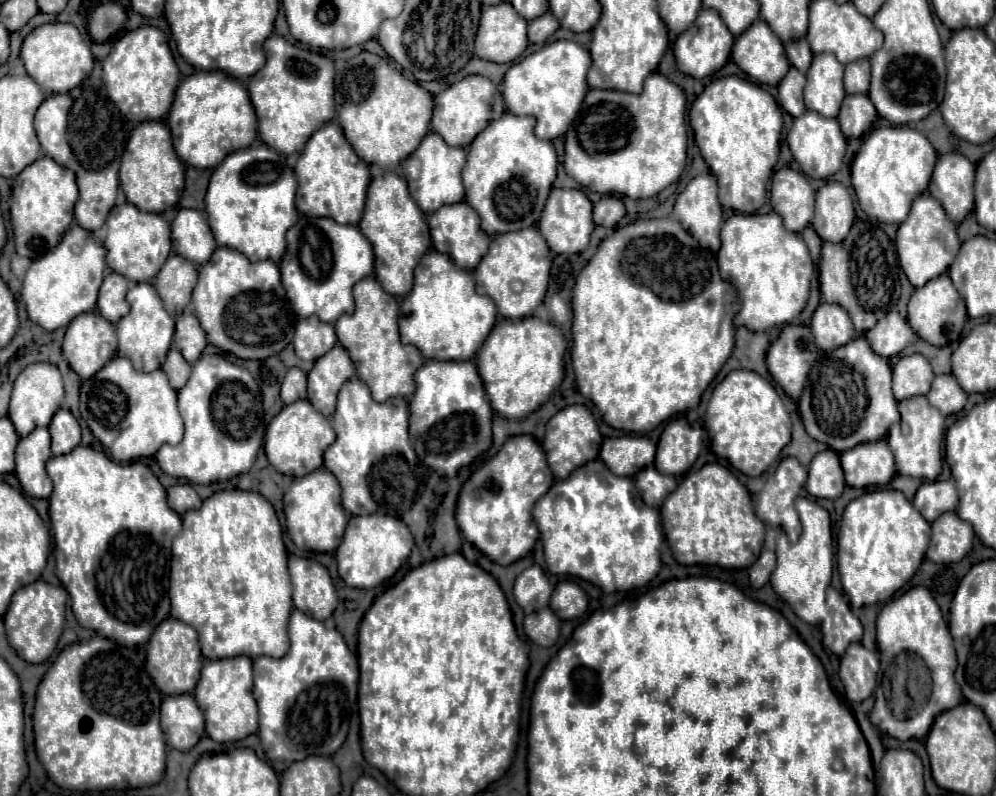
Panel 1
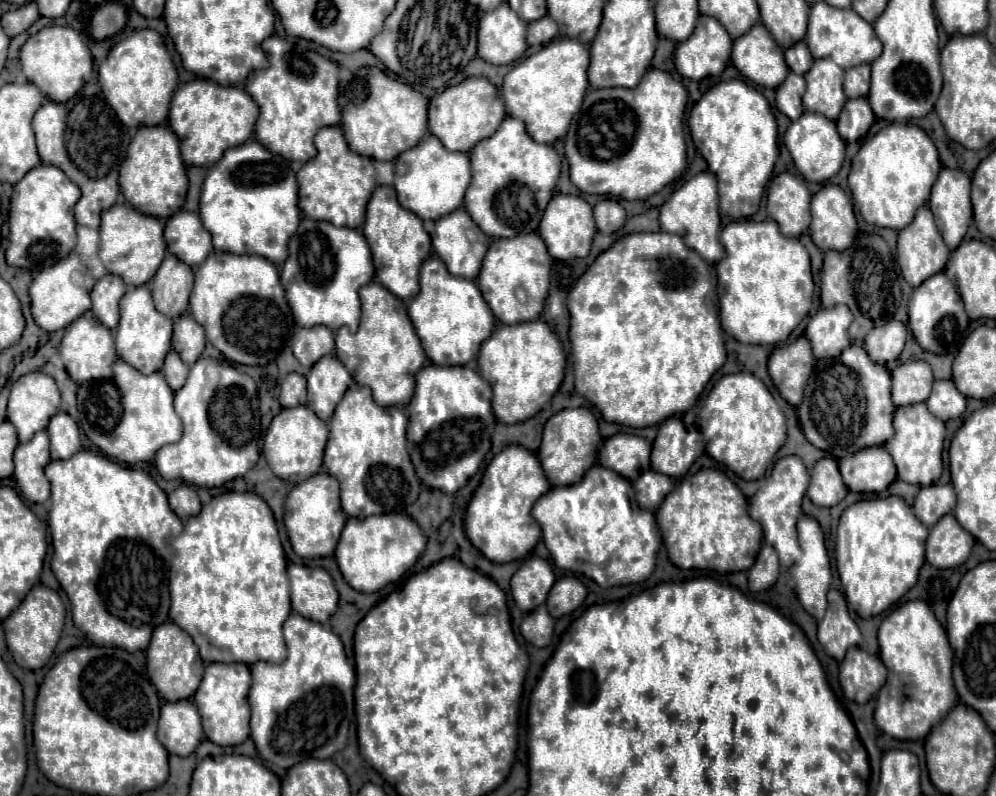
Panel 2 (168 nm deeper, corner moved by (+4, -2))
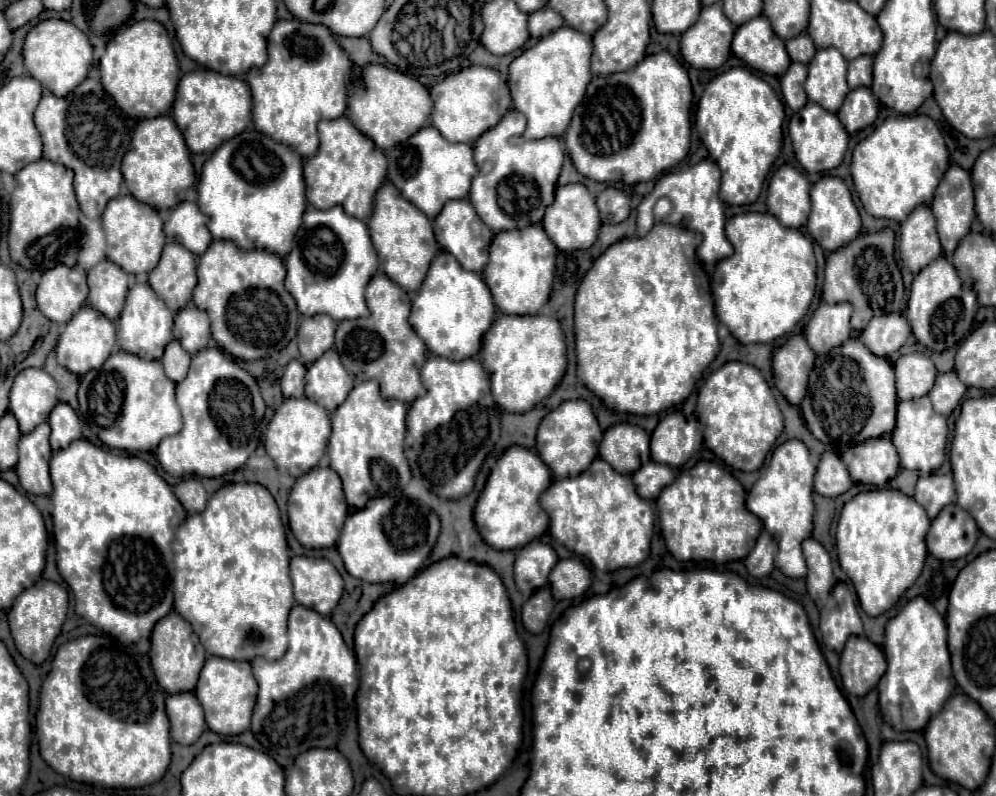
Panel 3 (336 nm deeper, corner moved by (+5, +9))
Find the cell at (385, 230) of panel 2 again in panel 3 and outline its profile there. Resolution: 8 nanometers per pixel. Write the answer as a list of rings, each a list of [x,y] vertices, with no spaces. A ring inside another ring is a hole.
[[[385,182],[375,196],[375,208],[369,218],[369,232],[373,246],[379,254],[381,270],[405,292],[415,294],[427,276],[431,260],[439,254],[439,246],[435,242],[429,218],[419,212],[415,204],[405,200],[391,182]]]

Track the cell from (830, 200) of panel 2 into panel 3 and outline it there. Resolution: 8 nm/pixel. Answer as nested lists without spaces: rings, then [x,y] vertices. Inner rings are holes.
[[[823,176],[819,182],[815,182],[811,188],[811,202],[813,202],[813,208],[809,214],[807,232],[823,250],[835,252],[835,248],[841,248],[843,244],[849,244],[851,240],[855,240],[855,236],[859,236],[861,216],[859,216],[857,206],[853,204],[847,184],[841,178]]]

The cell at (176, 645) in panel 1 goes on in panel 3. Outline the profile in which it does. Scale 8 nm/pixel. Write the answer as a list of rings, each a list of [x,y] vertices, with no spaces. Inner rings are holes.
[[[177,612],[167,614],[163,620],[157,622],[151,634],[151,650],[149,650],[153,672],[159,680],[159,686],[171,694],[171,692],[193,692],[195,680],[199,678],[199,672],[203,668],[203,660],[207,658],[203,644],[199,642],[199,636],[195,636],[191,624],[183,620]]]

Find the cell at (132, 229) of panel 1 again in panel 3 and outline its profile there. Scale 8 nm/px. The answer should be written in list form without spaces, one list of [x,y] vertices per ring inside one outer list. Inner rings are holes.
[[[131,194],[117,196],[115,200],[107,202],[101,220],[107,236],[107,258],[111,262],[119,264],[129,274],[151,272],[151,268],[159,264],[159,256],[165,244],[165,234],[163,234],[163,222],[155,208],[139,204]]]

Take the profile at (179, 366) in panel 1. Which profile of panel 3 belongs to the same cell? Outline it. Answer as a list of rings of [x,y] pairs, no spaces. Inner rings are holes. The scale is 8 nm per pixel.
[[[171,340],[171,344],[167,344],[165,354],[161,358],[161,364],[163,364],[167,376],[173,382],[181,382],[189,372],[189,362],[191,362],[191,356],[187,352],[183,352],[183,348],[177,340]]]

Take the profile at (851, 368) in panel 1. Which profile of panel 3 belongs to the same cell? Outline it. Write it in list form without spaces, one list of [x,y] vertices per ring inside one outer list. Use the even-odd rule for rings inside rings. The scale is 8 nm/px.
[[[855,338],[831,350],[825,358],[815,360],[807,396],[801,402],[801,412],[811,434],[823,444],[837,448],[837,452],[845,452],[863,440],[891,434],[895,428],[895,408],[893,364],[887,358],[871,354],[867,346]]]

